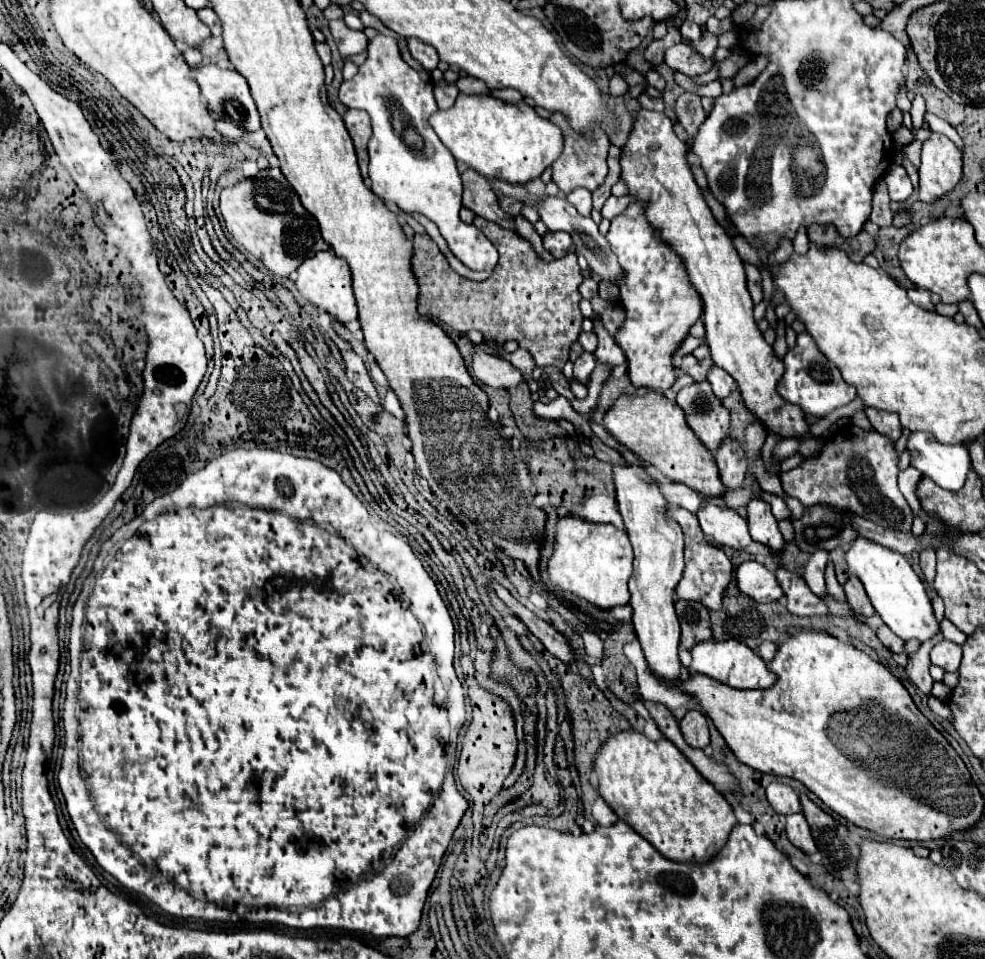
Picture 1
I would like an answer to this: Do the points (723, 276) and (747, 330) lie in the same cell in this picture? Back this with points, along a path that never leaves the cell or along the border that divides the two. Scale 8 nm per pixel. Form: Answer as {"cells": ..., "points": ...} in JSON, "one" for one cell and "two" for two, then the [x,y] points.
{"cells":"one","points":[[728,304]]}

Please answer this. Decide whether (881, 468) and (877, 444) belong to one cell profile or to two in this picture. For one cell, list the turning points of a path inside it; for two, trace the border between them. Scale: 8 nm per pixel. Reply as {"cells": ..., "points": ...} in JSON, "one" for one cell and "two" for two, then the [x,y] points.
{"cells":"one","points":[[884,463]]}

